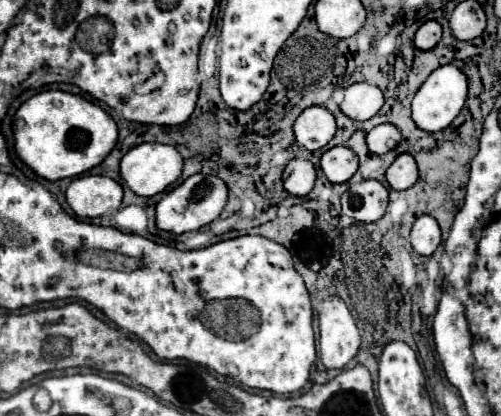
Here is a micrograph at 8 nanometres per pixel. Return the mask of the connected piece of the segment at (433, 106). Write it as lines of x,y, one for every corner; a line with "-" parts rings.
442,65
436,71
430,73
430,77
424,81
424,85
418,89
418,93
412,99
412,119
414,123
428,131
428,133
438,133
442,129
446,129
452,119
460,113
464,101
466,101
466,75
462,75
462,71
458,71
454,65

